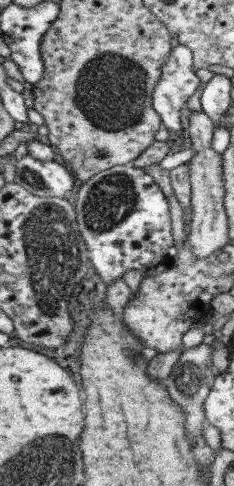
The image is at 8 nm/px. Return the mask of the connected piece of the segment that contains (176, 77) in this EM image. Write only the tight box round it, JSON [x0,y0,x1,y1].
[152,42,199,143]

